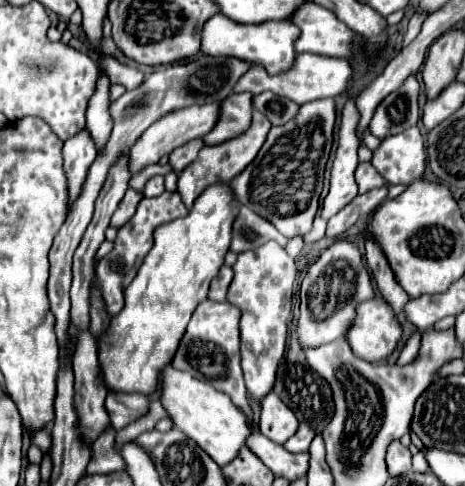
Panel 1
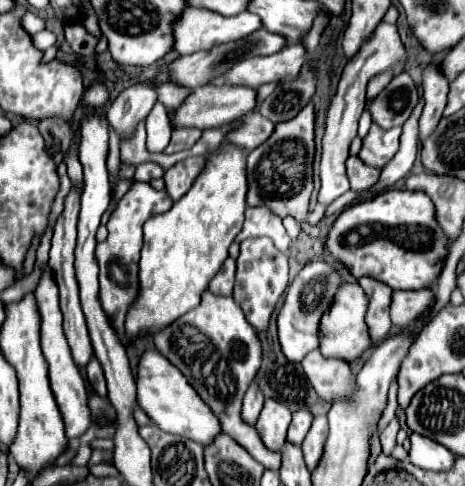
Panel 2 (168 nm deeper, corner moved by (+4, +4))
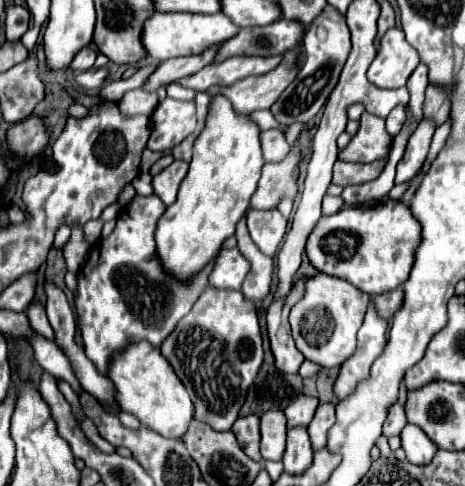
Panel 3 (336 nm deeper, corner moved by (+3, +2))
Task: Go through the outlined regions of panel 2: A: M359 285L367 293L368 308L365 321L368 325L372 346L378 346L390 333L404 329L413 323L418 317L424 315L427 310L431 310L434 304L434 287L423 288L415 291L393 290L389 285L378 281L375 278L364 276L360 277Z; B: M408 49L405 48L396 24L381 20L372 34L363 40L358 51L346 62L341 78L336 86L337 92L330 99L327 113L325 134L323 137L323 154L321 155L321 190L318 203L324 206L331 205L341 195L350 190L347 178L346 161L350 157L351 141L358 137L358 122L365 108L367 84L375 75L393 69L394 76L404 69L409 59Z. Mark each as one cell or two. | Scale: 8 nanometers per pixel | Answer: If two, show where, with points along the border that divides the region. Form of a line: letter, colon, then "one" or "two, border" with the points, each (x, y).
A: two, border (393, 290), (390, 296), (389, 307), (389, 318), (393, 329)
B: one

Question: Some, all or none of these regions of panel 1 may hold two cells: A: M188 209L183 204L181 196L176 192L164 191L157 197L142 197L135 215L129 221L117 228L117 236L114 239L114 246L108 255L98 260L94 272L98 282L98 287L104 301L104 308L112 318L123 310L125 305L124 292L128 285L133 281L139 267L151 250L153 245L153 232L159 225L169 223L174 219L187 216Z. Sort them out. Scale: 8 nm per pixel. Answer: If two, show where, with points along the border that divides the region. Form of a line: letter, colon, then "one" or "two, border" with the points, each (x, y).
A: one

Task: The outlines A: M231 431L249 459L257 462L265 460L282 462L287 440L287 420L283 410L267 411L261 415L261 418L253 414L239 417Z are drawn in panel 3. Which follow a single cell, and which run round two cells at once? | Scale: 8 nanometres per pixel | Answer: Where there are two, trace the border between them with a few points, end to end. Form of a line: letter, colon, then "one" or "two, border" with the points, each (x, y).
A: two, border (259, 418), (259, 450), (264, 460)

